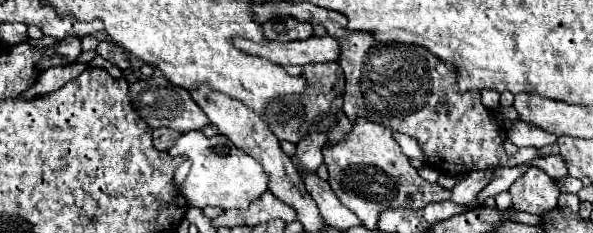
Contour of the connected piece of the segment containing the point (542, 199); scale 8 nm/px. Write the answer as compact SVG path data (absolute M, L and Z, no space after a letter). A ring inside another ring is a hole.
M530 167L522 177L514 181L510 193L512 193L512 207L516 211L542 215L556 207L560 189L556 181L548 177L542 169Z

